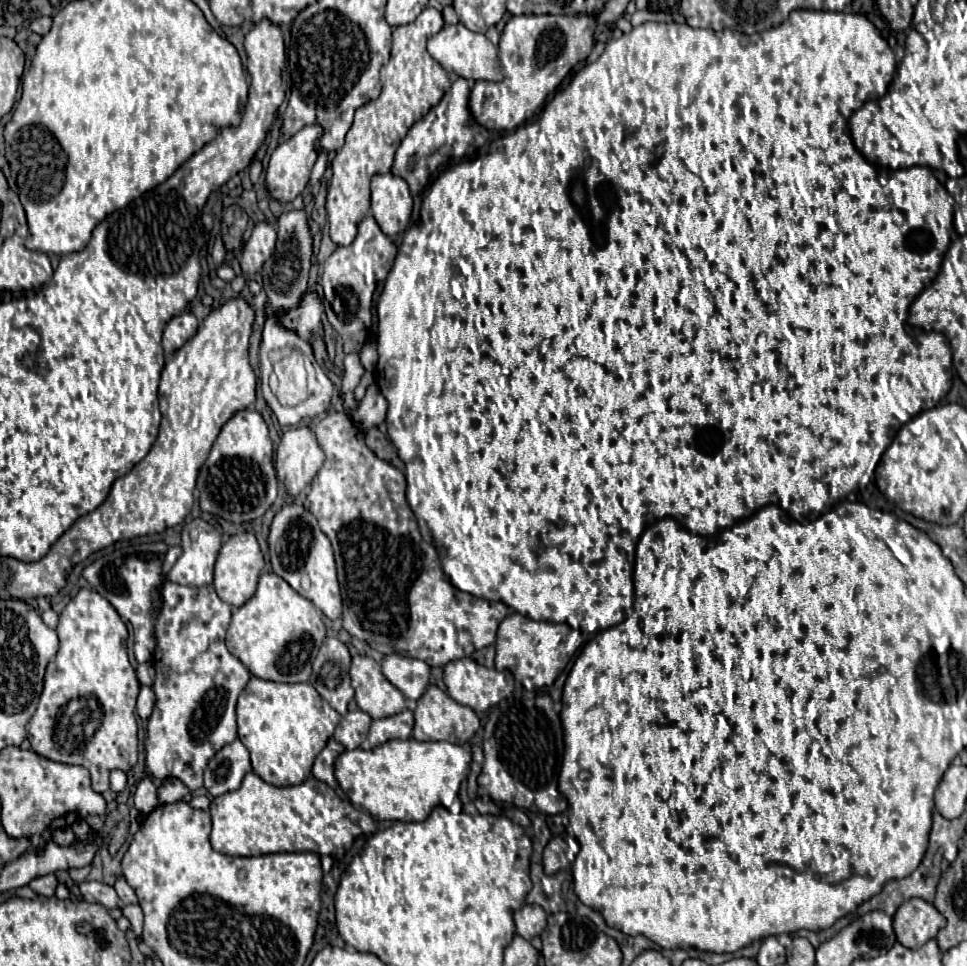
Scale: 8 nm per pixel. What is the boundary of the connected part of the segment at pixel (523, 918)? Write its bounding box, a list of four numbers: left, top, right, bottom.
[513,905,547,941]

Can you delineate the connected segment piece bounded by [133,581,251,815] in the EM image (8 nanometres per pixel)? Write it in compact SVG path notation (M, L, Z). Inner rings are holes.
M171 581L161 589L163 605L155 623L157 649L155 665L155 707L147 723L145 763L147 773L135 789L135 807L147 815L153 811L155 781L177 777L185 787L199 789L207 761L227 743L237 739L235 705L247 685L249 669L225 647L225 633L231 621L231 605L221 601L213 585L183 587Z

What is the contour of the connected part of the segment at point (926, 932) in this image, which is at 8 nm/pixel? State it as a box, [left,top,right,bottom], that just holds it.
[893,899,943,949]

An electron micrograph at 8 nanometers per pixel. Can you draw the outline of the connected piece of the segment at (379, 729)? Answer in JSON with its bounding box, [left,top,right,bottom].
[367,709,413,747]

